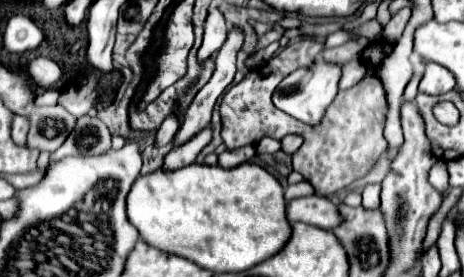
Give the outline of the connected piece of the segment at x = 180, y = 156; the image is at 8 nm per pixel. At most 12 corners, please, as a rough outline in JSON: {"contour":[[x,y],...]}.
{"contour":[[210,128],[184,146],[170,150],[164,170],[178,170],[196,160],[212,138]]}

